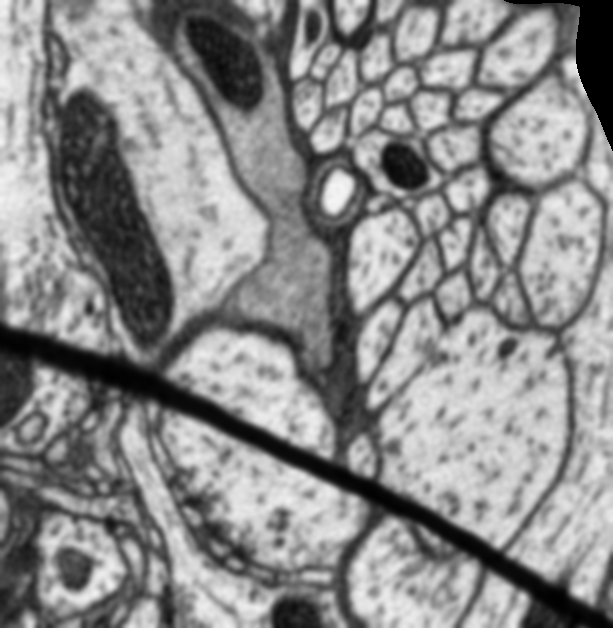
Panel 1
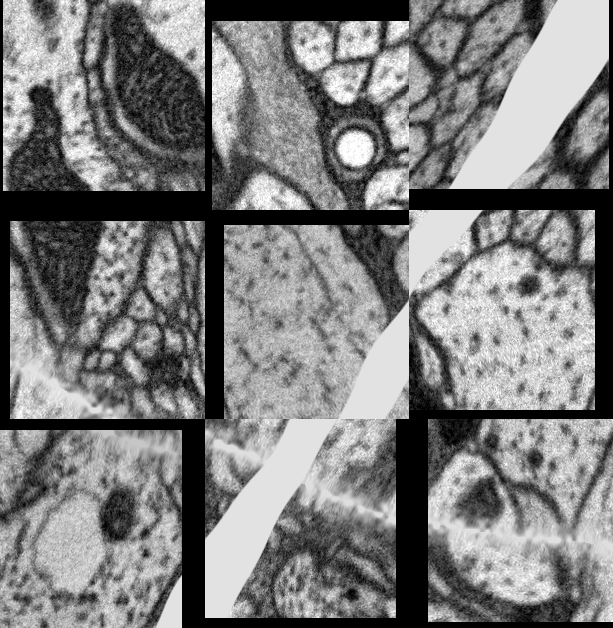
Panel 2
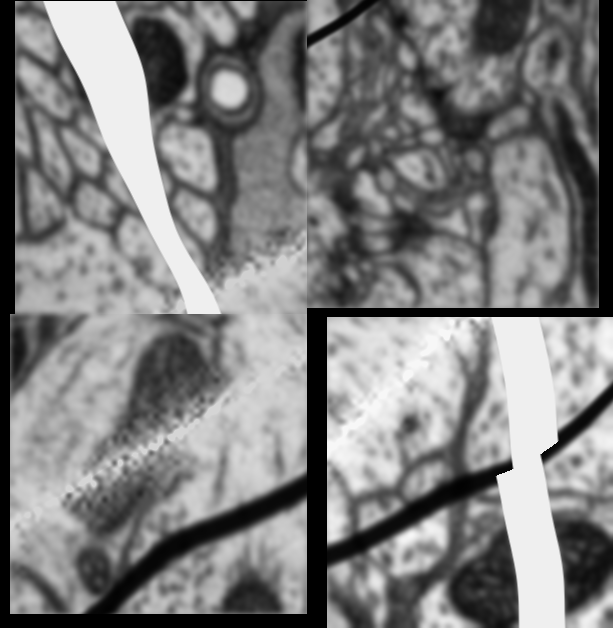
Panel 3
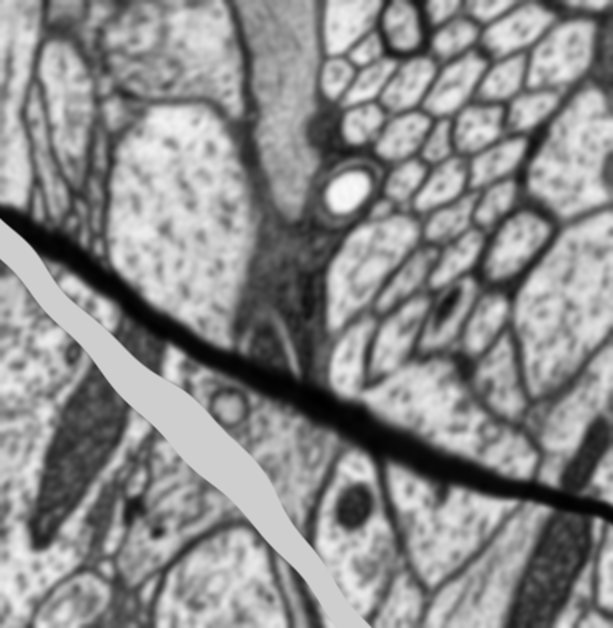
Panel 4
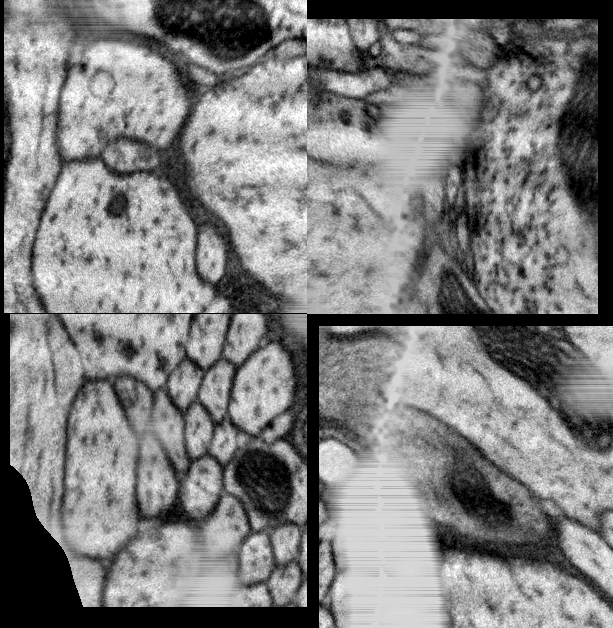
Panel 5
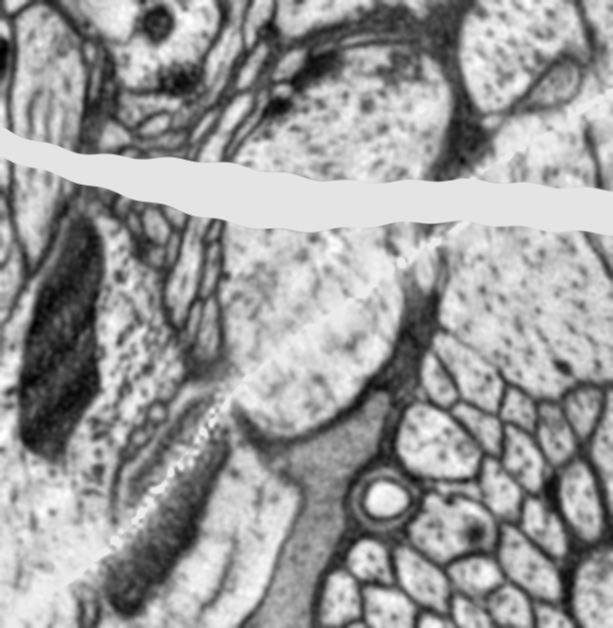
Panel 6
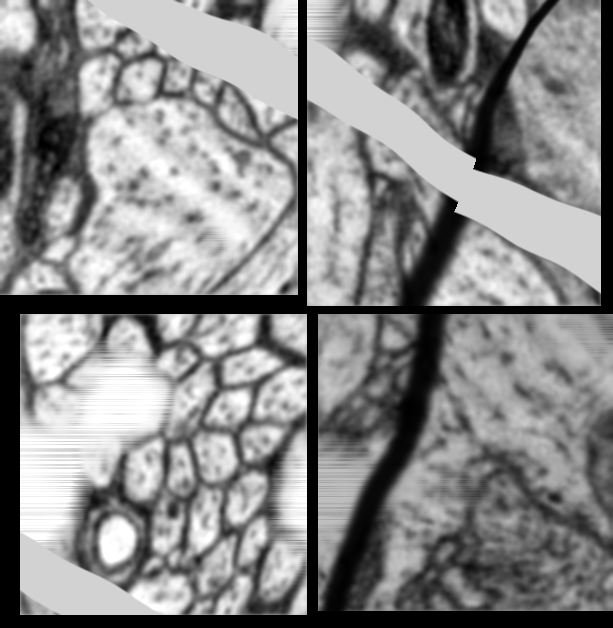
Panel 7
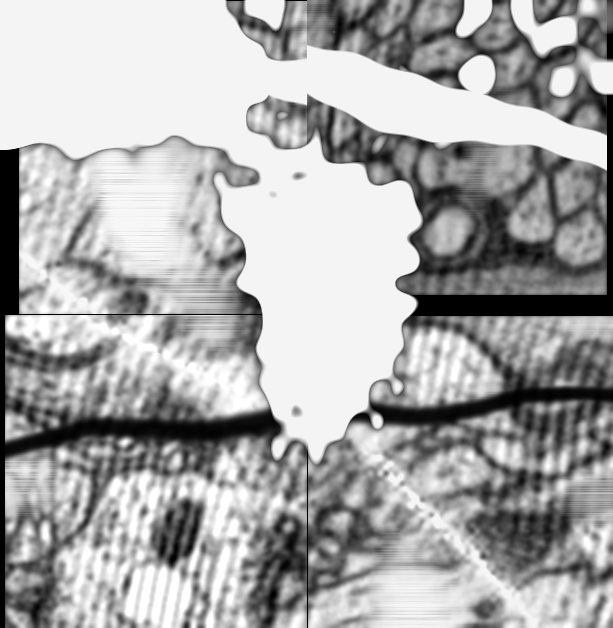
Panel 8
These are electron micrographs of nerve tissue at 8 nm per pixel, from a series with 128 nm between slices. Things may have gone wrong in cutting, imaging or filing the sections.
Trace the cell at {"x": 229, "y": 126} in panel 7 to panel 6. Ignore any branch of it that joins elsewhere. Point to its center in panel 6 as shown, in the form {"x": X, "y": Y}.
{"x": 581, "y": 408}

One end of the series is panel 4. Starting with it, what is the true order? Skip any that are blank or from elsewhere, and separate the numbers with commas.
4, 7, 8, 2, 6, 1, 5, 3

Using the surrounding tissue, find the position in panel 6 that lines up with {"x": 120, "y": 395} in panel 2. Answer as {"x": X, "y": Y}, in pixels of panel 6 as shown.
{"x": 137, "y": 149}

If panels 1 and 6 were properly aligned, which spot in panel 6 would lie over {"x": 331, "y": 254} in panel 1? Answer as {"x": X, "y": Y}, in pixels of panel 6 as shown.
{"x": 384, "y": 456}

